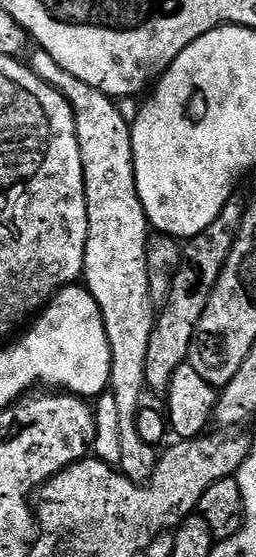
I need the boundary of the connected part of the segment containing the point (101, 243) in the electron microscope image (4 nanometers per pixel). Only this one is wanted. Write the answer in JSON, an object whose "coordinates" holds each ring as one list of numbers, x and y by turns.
{"coordinates":[[36,49,34,53,29,59,32,72,48,82,54,90,59,90,75,113,83,165,83,195,89,212,82,281,97,302,97,308,101,308,105,336,109,340,109,390,117,400,121,428,121,462,118,469,134,482,144,483,153,476,159,462,156,447,141,440,141,432,135,423,144,405,143,394,147,384,145,352,149,352,149,336,153,336,157,302,150,292,150,272,147,268,149,223,135,183,131,123,125,120,125,116,121,116,118,105,110,96,97,88,89,88,85,80,77,80,77,76,62,70,57,60,53,60,53,56,44,50]]}

